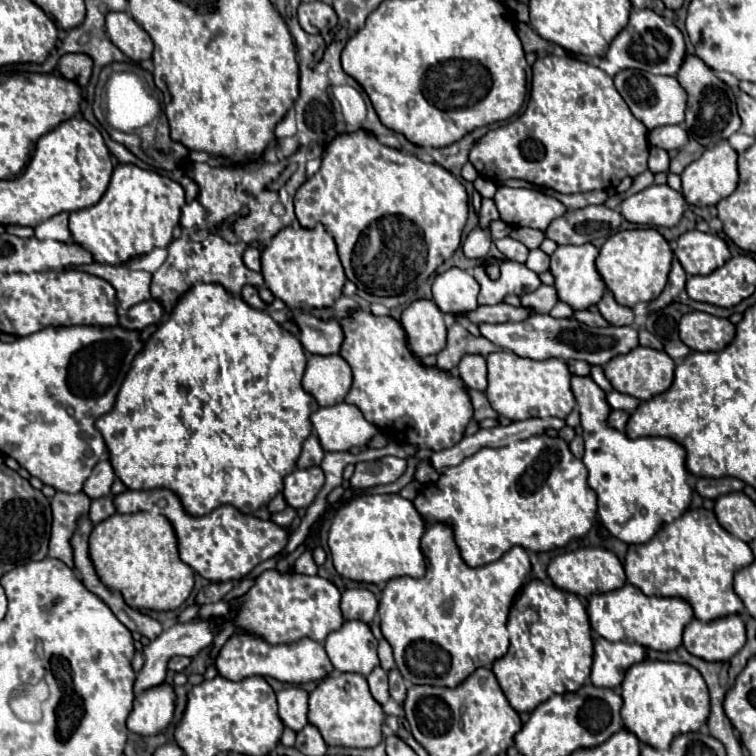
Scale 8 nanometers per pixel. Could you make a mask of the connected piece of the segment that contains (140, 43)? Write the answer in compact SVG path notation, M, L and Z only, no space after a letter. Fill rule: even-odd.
M111 11L107 13L105 29L109 33L109 39L131 59L131 61L143 61L149 59L153 53L153 41L151 37L137 25L137 21L125 13L125 11Z

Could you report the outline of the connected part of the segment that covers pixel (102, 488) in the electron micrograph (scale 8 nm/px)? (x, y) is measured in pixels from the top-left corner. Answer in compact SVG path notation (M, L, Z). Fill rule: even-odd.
M99 461L97 467L93 469L91 477L85 481L85 487L83 491L91 497L91 499L99 499L99 497L105 497L111 493L111 485L113 481L117 479L115 471L113 471L113 465L109 461Z

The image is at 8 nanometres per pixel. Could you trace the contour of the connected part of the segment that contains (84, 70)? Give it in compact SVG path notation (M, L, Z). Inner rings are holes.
M81 53L63 55L61 61L59 61L59 73L65 79L75 81L79 87L85 87L89 83L91 67L93 67L93 61L87 55L81 55Z

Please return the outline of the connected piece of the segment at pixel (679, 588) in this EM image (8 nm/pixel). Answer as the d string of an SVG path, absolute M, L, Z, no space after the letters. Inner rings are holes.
M689 509L679 519L663 523L647 543L629 545L625 573L627 581L645 595L685 599L693 607L697 619L713 621L745 609L733 591L733 575L741 567L753 563L753 559L749 545L725 531L713 511Z

